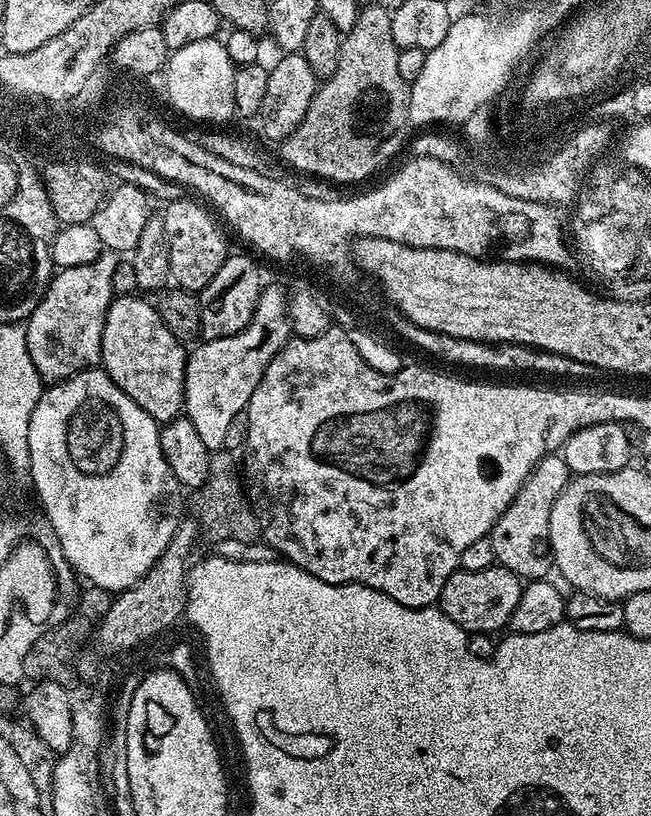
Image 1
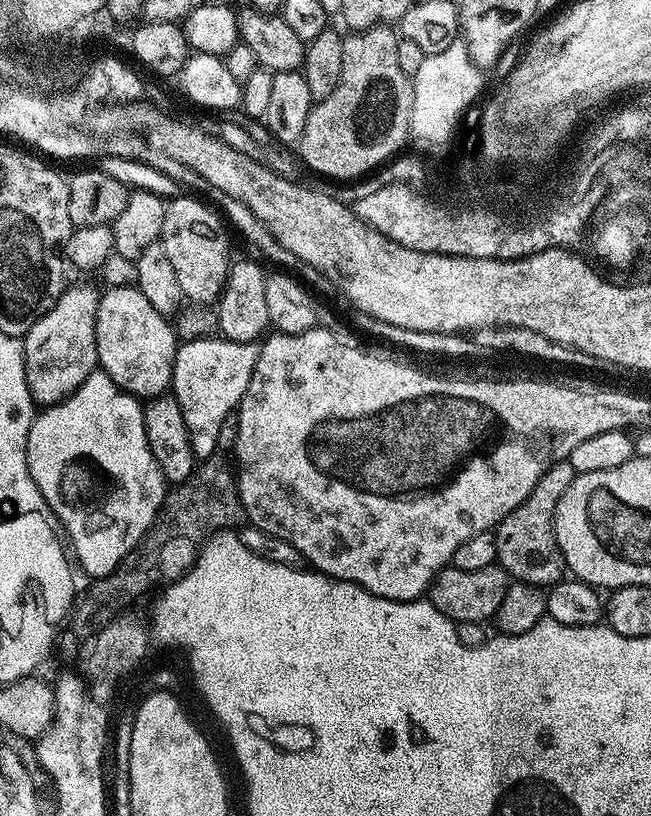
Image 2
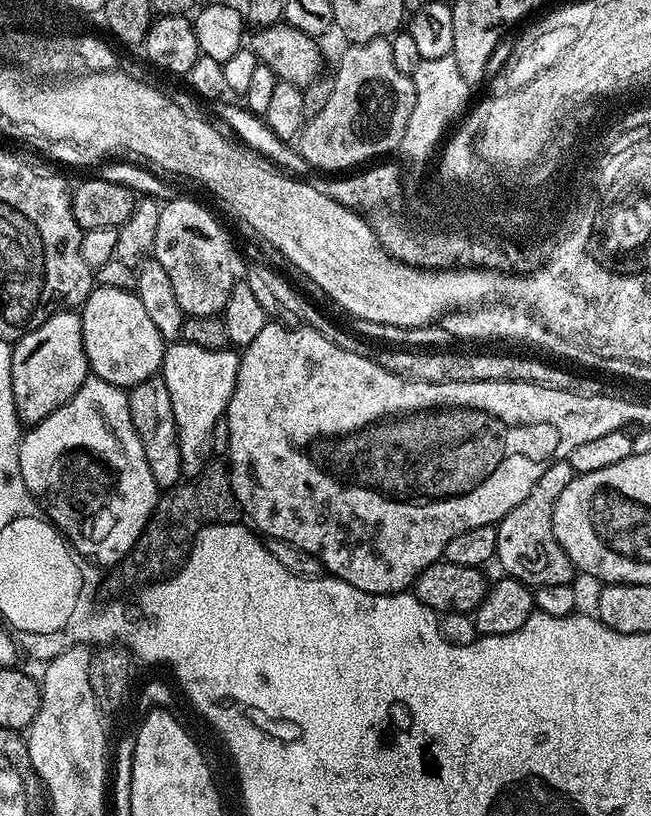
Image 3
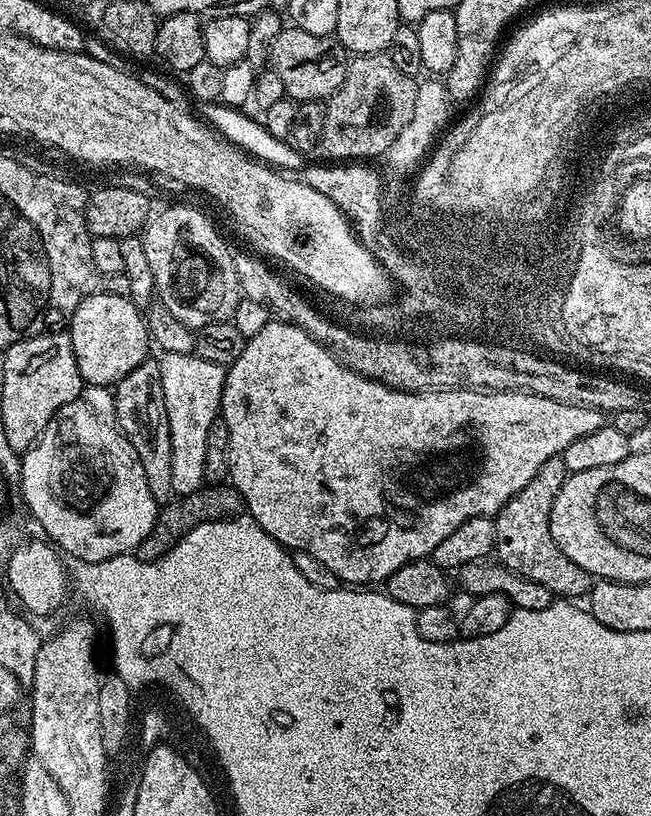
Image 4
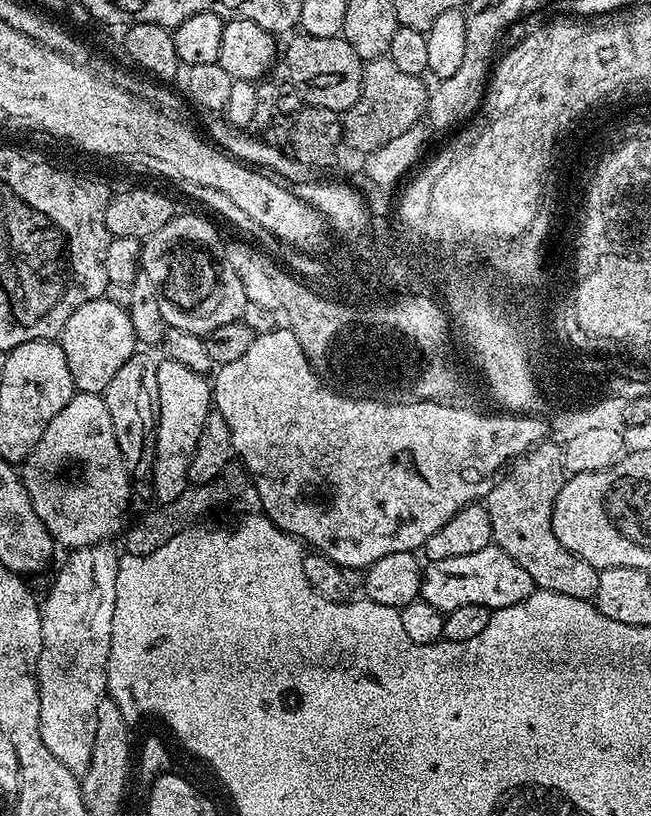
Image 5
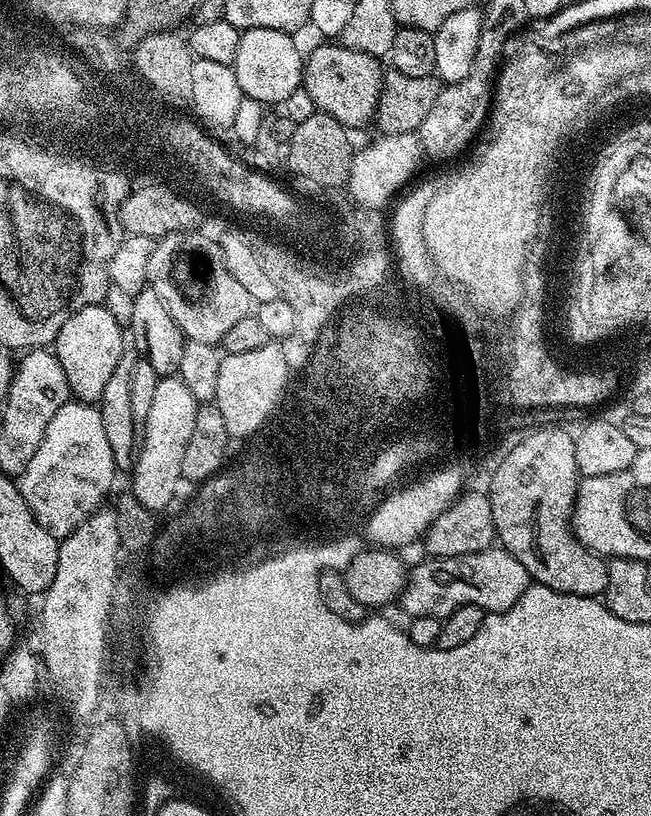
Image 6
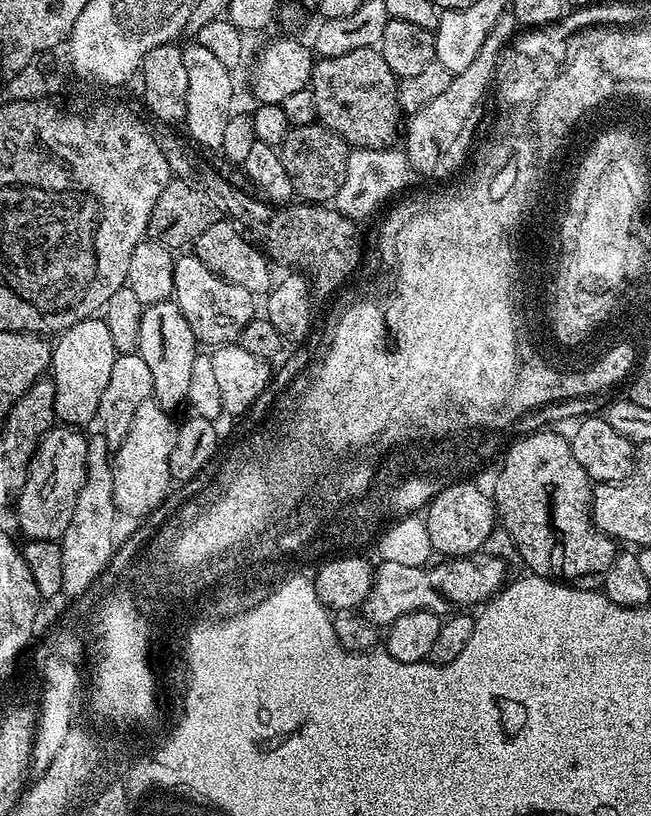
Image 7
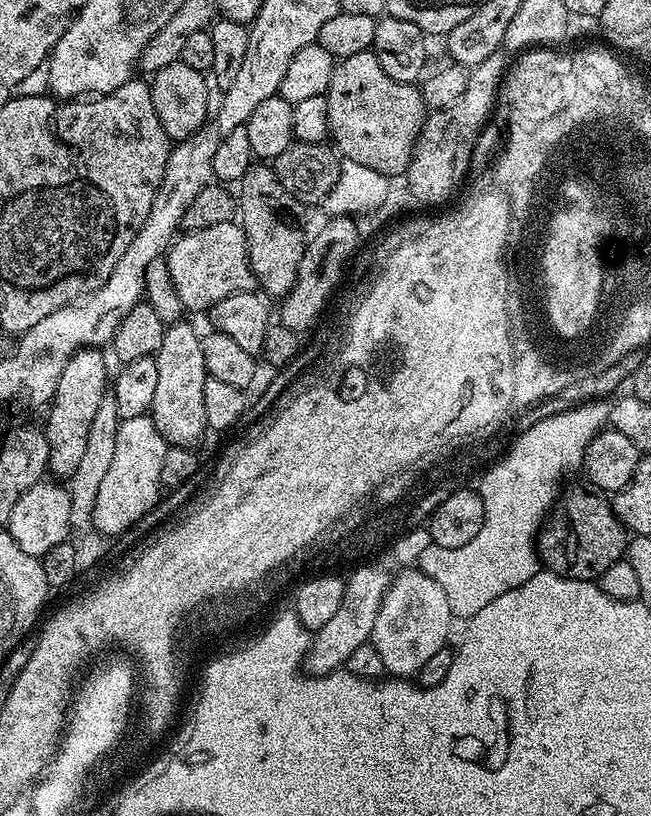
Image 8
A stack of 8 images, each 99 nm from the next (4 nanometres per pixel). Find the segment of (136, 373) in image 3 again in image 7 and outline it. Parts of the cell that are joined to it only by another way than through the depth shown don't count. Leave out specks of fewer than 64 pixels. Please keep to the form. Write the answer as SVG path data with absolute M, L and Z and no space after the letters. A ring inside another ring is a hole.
M89 318L70 326L59 333L52 344L52 367L50 379L54 386L54 410L57 421L64 426L84 426L93 423L98 414L98 402L102 402L102 393L110 383L110 370L114 367L118 353L114 346L114 338L110 338L110 330L103 318Z

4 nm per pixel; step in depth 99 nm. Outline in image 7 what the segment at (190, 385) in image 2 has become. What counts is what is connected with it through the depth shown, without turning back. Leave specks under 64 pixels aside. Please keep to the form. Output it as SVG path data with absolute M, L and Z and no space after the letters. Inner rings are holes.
M155 399L142 402L142 406L138 406L138 414L134 414L134 422L130 422L130 434L126 434L126 438L122 442L120 448L115 449L114 463L112 473L114 474L114 498L116 505L120 508L121 513L137 518L145 518L159 507L170 493L170 485L173 483L170 474L170 452L174 449L177 421L172 421L169 409L164 408L156 403Z

